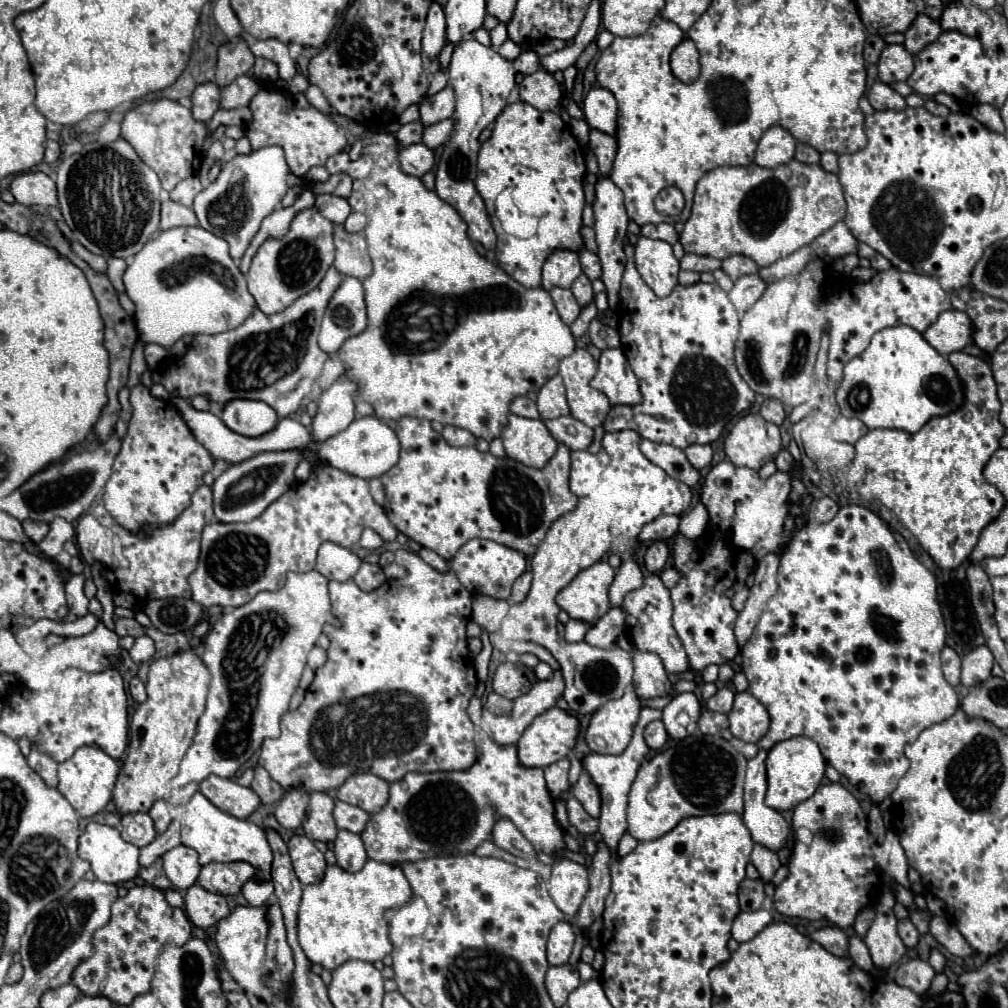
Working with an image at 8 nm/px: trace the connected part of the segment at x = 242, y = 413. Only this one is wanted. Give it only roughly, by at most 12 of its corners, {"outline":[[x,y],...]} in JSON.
{"outline":[[228,401],[222,421],[236,433],[258,437],[276,427],[264,401]]}

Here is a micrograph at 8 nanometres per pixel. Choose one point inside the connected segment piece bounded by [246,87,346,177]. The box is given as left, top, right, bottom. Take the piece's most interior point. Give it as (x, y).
(309, 137)

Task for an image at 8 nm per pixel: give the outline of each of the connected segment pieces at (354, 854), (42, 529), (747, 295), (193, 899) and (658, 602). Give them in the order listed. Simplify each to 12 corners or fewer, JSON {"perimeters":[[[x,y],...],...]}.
{"perimeters":[[[338,831],[334,855],[350,873],[368,859],[360,835]],[[24,521],[24,533],[30,541],[40,543],[48,533],[48,523]],[[760,275],[740,277],[728,299],[738,313],[756,303],[766,289]],[[200,885],[186,891],[184,909],[200,929],[230,913],[224,895]],[[658,575],[626,595],[626,635],[670,675],[690,669]]]}

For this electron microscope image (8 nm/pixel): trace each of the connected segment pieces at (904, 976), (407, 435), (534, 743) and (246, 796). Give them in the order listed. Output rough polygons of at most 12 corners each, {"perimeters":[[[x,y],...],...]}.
{"perimeters":[[[910,959],[896,969],[894,981],[922,995],[936,971],[928,961]],[[402,417],[380,477],[400,533],[534,555],[572,511],[570,449],[534,469]],[[552,707],[518,739],[524,767],[570,755],[580,721]],[[210,775],[200,793],[232,817],[260,805],[250,787]]]}

